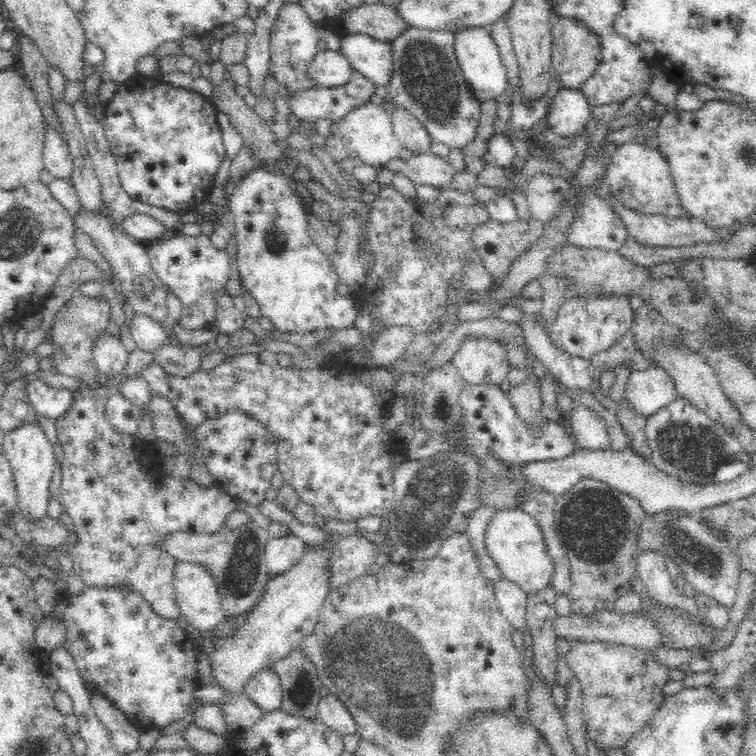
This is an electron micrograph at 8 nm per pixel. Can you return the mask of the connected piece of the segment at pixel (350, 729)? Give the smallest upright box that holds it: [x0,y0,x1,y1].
[319,695,360,737]

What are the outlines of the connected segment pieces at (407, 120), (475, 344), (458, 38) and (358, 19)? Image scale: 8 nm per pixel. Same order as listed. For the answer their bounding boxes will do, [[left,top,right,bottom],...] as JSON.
[[390,105,433,155],[451,340,508,388],[454,27,508,102],[344,4,411,42]]

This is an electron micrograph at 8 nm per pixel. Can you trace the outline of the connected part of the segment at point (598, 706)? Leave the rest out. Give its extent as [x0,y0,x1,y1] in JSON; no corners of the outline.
[564,641,667,749]

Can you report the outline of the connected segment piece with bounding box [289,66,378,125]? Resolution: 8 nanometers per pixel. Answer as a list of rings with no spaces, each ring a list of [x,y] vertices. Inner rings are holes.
[[[350,66],[350,76],[348,80],[341,85],[330,88],[321,86],[312,86],[304,90],[296,90],[290,96],[289,111],[296,116],[303,124],[314,124],[317,120],[328,119],[333,124],[338,124],[339,120],[344,119],[352,110],[360,108],[359,106],[372,103],[372,96],[376,94],[376,86],[370,82],[359,70]]]

